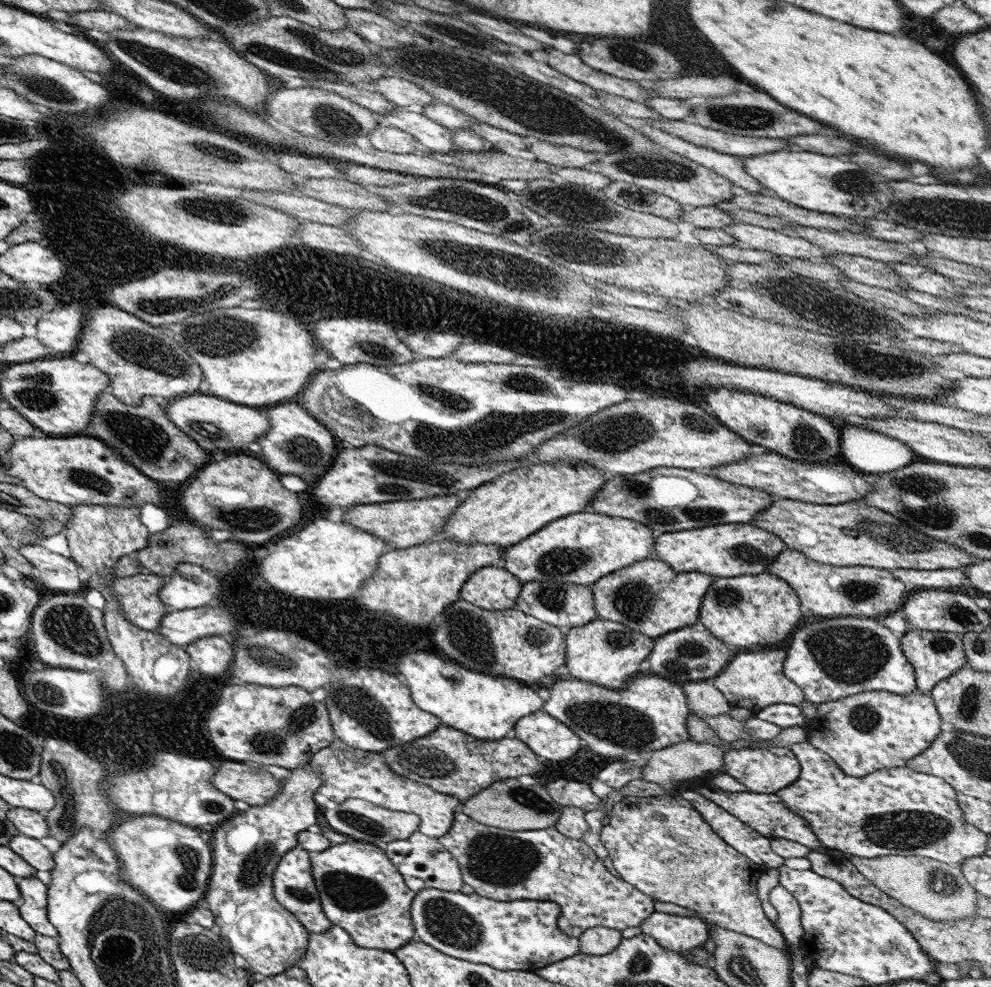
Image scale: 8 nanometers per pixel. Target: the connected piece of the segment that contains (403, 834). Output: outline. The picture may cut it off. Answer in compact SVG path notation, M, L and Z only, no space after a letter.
M351 799L341 802L335 810L323 809L327 826L353 841L367 843L383 850L386 842L403 840L418 830L418 816L374 806L363 800Z

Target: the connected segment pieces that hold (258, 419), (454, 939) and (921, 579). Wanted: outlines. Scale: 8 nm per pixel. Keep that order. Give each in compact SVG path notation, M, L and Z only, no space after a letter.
M189 396L175 397L168 400L165 408L167 418L177 424L181 430L185 428L185 422L205 422L205 424L213 424L223 432L229 440L233 442L243 442L243 448L247 442L255 442L255 438L260 438L268 431L268 418L261 412L257 412L255 408L247 408L247 406L237 406L231 402L225 402L221 398L215 396Z
M423 887L410 902L415 942L424 942L447 956L483 964L495 970L533 971L578 953L578 938L563 934L557 926L560 908L546 899L499 902L475 893L463 894Z
M895 568L890 571L897 580L900 580L905 585L907 593L921 589L946 590L953 586L961 586L961 584L965 584L965 582L969 583L962 568L939 570Z

